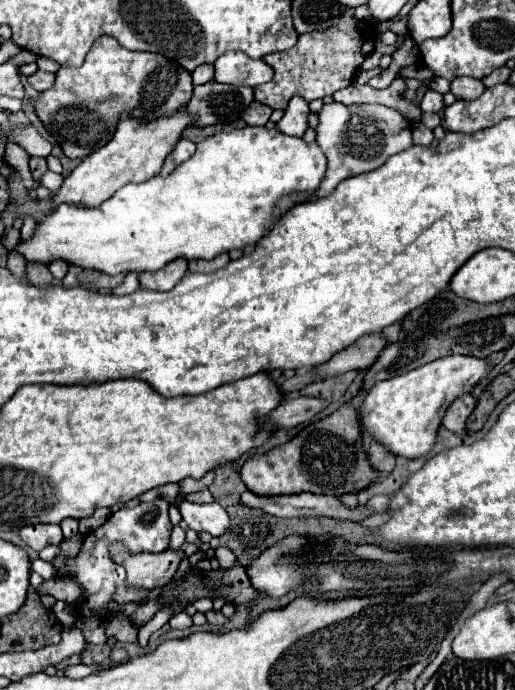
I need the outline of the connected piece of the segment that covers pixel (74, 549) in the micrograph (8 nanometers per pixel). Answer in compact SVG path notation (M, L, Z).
M78 533L78 535L70 537L70 539L64 539L60 545L62 545L66 557L74 557L74 555L78 555L78 551L80 551L80 547L82 547L82 535Z

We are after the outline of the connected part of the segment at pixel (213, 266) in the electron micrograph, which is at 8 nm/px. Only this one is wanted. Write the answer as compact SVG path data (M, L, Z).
M222 253L210 261L188 261L188 273L214 273L228 265L228 253Z

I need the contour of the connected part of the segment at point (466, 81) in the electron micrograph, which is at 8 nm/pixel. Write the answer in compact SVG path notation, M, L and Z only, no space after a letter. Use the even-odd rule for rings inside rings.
M460 77L452 81L452 93L458 99L478 99L484 93L484 89L486 87L482 85L482 81L472 77Z

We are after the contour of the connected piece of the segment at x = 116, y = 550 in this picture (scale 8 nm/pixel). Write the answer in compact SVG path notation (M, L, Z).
M114 543L110 548L113 561L117 557L126 570L126 587L128 589L154 589L164 587L172 581L178 563L182 557L190 557L196 553L196 545L184 543L180 551L162 551L162 553L138 553L132 555L121 543Z

